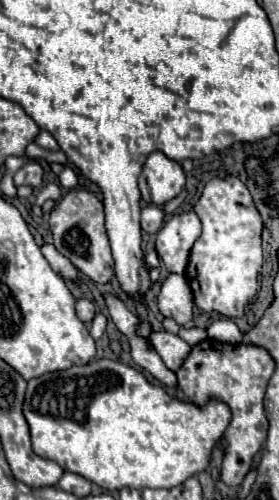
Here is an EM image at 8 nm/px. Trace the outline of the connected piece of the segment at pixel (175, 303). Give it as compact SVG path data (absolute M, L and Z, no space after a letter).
M170 274L160 288L158 294L158 308L166 318L176 320L180 326L192 328L192 308L194 296L188 286L188 280L180 274Z

